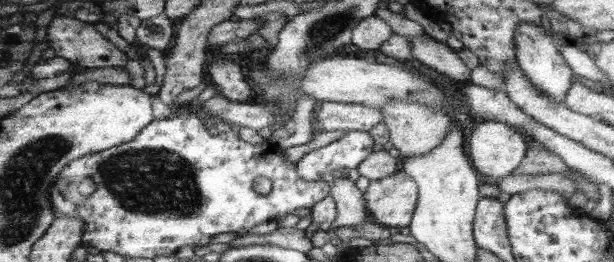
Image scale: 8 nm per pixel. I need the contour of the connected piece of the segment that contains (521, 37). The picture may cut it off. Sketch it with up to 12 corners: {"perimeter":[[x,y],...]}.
{"perimeter":[[521,23],[516,62],[543,96],[566,102],[575,72],[554,36]]}

